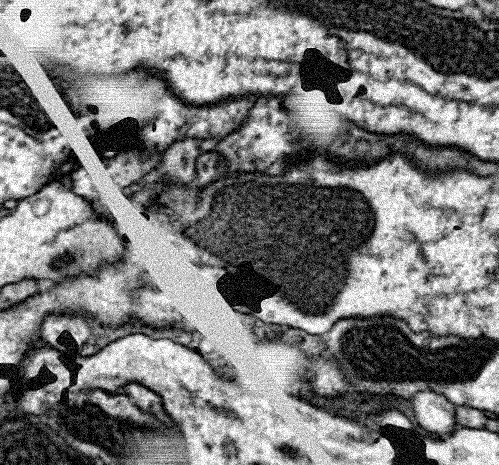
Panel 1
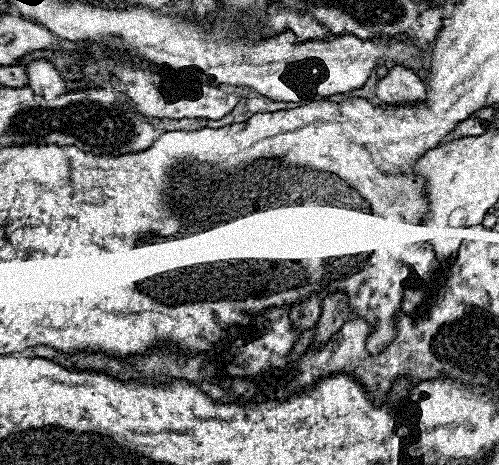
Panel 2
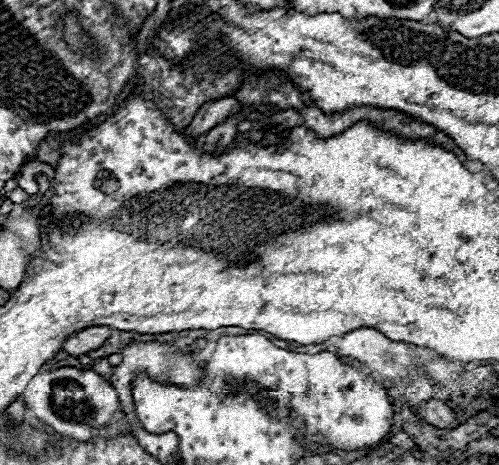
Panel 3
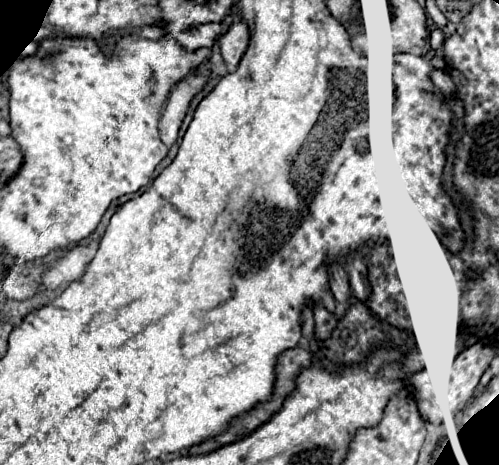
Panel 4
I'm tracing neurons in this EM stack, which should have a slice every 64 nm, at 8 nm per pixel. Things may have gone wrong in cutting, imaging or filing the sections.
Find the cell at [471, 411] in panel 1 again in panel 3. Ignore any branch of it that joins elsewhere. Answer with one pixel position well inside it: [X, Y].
[435, 412]

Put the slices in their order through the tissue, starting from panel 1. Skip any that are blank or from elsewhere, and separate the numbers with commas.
1, 2, 3, 4

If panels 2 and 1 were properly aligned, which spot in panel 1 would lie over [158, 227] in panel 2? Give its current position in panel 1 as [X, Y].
[345, 240]

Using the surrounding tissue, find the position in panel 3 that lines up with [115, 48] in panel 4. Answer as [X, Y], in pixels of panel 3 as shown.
[161, 434]

